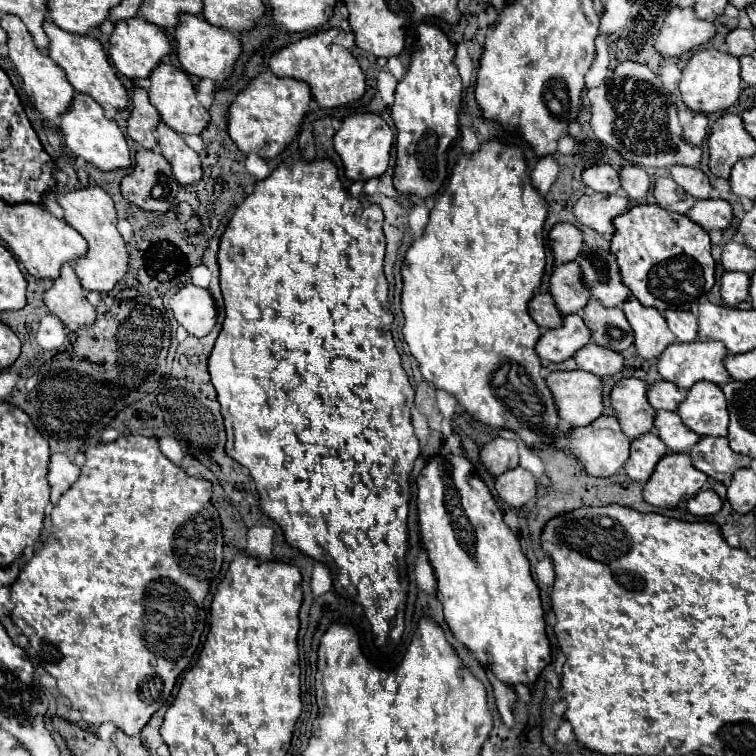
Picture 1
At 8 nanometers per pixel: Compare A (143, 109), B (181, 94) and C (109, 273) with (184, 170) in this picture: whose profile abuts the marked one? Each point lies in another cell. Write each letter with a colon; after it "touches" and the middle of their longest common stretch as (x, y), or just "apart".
A: touches (156, 136)
B: touches (172, 128)
C: apart

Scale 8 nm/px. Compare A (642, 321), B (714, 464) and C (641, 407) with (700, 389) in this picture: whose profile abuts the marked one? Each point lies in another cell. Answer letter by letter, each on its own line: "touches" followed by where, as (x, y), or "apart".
A: apart
B: touches (713, 435)
C: apart

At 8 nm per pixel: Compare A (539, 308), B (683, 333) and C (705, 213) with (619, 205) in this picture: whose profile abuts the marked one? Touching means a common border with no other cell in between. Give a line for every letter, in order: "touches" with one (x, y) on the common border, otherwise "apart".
A: apart
B: apart
C: apart

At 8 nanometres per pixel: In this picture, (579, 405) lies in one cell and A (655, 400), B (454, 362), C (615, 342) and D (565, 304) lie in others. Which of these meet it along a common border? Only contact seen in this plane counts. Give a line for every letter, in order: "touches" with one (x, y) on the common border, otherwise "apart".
A: apart
B: touches (552, 396)
C: apart
D: apart

